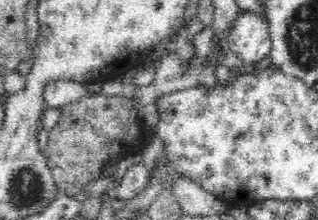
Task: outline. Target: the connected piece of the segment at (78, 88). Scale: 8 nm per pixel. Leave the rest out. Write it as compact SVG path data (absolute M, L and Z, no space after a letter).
M64 80L48 81L44 87L44 107L45 109L61 109L65 105L78 101L82 96L91 95L93 92L83 82Z

